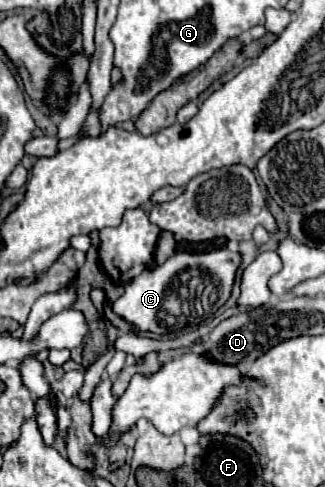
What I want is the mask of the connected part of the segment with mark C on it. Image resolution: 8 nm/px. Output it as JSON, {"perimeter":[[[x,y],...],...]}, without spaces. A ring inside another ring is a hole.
{"perimeter":[[[228,249],[199,254],[174,253],[164,265],[144,269],[138,277],[126,283],[124,295],[112,303],[112,309],[140,331],[154,331],[162,335],[190,331],[192,327],[200,327],[208,321],[210,315],[228,301],[240,263],[242,253]]]}

